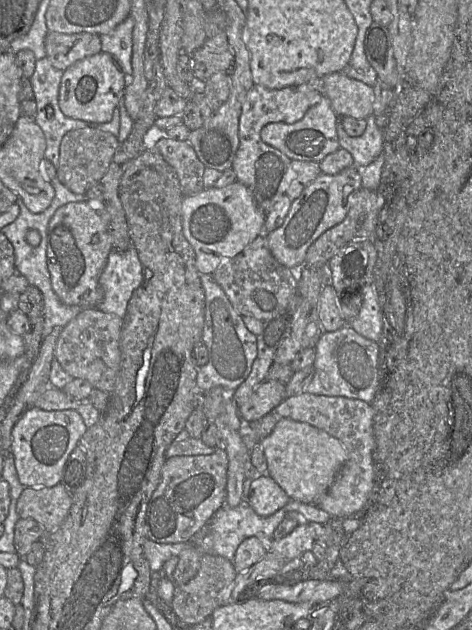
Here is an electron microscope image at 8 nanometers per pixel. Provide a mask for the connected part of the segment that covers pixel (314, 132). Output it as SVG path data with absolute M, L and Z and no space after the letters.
M324 96L320 102L308 109L300 121L294 124L271 123L264 126L261 130L261 139L292 161L319 163L340 148L337 136L338 118L331 107L330 100Z

